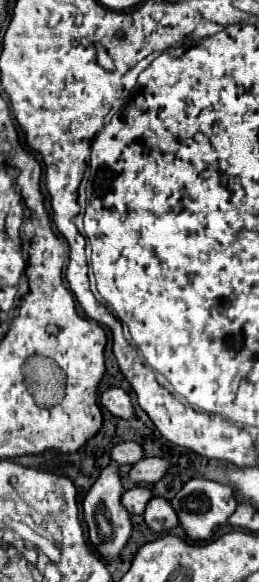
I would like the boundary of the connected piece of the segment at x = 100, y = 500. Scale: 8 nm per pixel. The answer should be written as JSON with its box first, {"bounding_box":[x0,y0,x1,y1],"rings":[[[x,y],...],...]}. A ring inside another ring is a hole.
{"bounding_box":[84,464,132,562],"rings":[[[110,464],[108,468],[104,468],[100,472],[98,480],[94,482],[94,486],[90,488],[90,492],[84,498],[84,520],[86,520],[86,526],[88,526],[88,538],[90,538],[92,546],[96,548],[96,552],[108,562],[120,558],[120,552],[128,544],[130,532],[132,532],[130,514],[120,504],[122,492],[124,490],[122,490],[122,484],[120,484],[118,466]]]}

